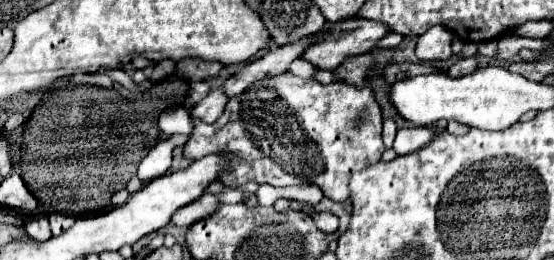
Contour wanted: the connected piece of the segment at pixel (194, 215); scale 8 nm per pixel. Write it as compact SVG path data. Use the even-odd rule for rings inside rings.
M203 194L201 200L197 200L197 202L189 204L189 206L183 206L183 208L171 218L171 222L173 222L175 226L191 226L191 224L195 224L195 222L199 222L199 220L205 220L205 218L213 216L213 214L217 212L217 208L219 208L219 198L217 198L217 194Z

